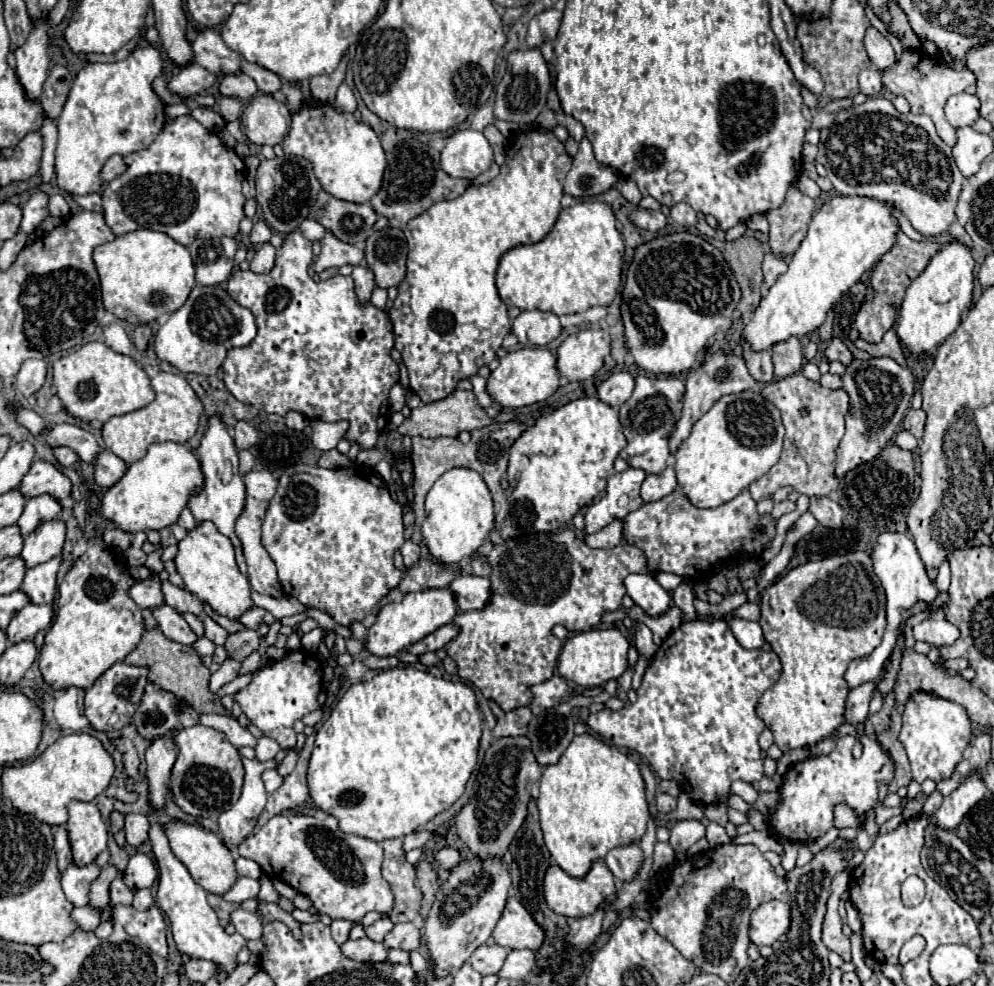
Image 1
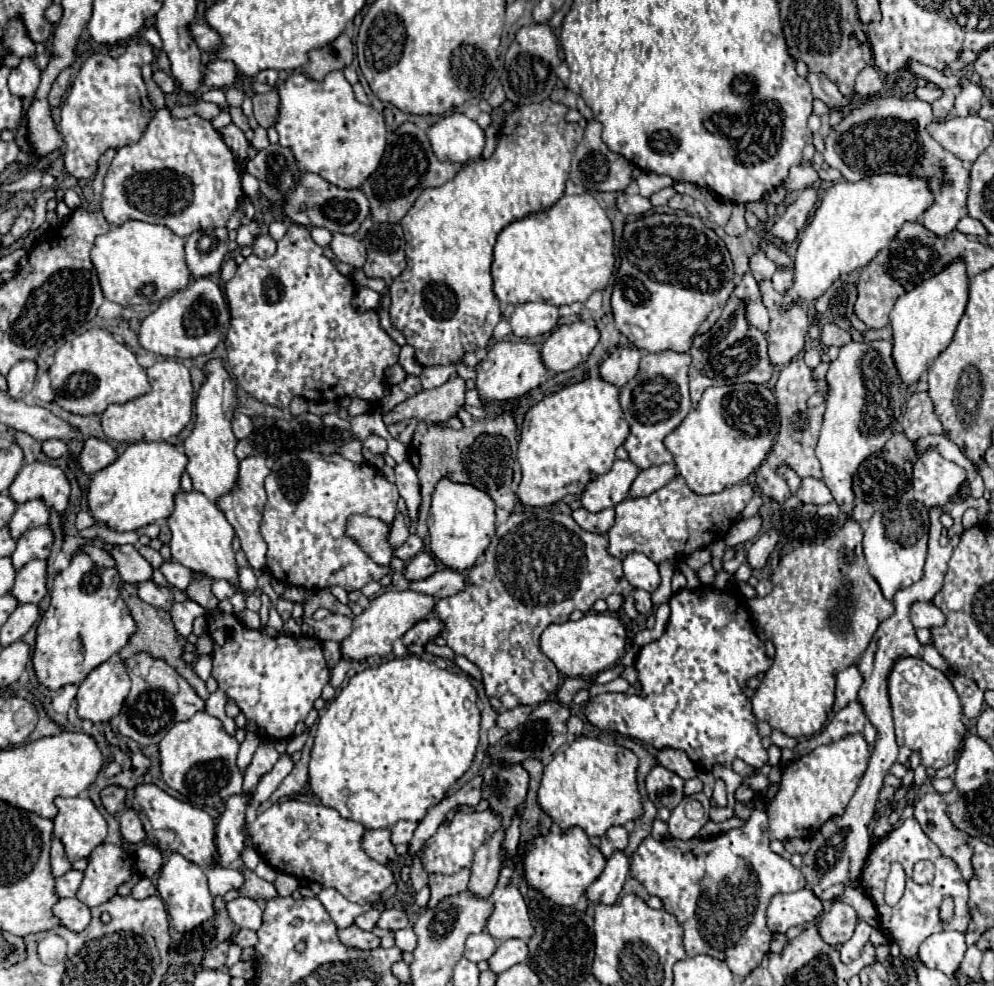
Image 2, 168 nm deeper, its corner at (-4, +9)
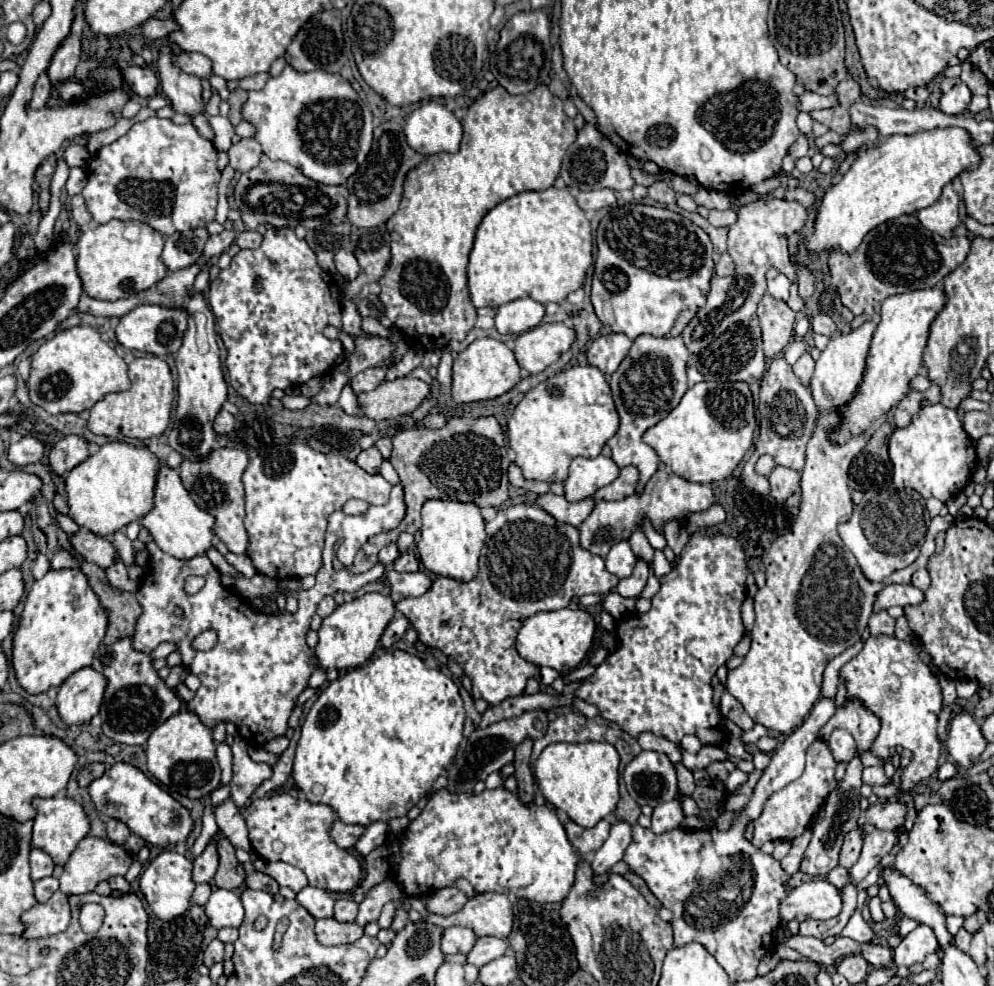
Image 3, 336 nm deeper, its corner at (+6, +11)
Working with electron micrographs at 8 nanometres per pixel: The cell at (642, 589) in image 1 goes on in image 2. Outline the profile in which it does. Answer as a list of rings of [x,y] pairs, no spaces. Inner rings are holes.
[[[627,555],[623,561],[623,573],[633,587],[649,593],[653,593],[661,585],[659,567],[651,559],[647,559],[647,555]]]

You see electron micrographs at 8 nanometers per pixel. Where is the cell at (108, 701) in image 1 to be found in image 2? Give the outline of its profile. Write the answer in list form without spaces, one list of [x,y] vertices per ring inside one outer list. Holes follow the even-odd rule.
[[[109,659],[93,669],[77,691],[77,713],[93,723],[119,715],[131,689],[127,667],[121,659]]]

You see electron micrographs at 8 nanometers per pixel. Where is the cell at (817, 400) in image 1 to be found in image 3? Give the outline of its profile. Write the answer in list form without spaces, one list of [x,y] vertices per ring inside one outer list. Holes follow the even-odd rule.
[[[775,357],[771,361],[771,365],[767,367],[765,375],[761,377],[757,413],[759,413],[759,437],[757,437],[753,455],[743,465],[741,481],[747,489],[761,493],[761,495],[769,495],[769,483],[765,481],[763,475],[757,475],[757,471],[755,471],[757,459],[761,457],[761,453],[771,453],[771,457],[775,459],[777,465],[801,471],[805,465],[807,441],[811,439],[817,419],[819,419],[819,411],[813,401],[811,387],[797,379],[791,365],[783,357]]]

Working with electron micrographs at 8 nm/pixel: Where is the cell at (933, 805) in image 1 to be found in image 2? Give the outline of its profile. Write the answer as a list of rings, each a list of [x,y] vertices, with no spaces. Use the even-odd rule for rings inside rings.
[[[927,793],[915,803],[915,819],[923,827],[925,835],[939,847],[943,857],[955,861],[963,881],[975,877],[975,867],[971,863],[973,849],[965,831],[957,829],[947,813],[947,801],[939,793]]]

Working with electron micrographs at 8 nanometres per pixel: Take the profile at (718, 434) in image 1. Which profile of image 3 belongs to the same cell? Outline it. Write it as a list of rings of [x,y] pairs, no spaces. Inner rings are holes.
[[[697,383],[681,403],[657,425],[645,431],[643,441],[655,449],[661,463],[693,483],[721,481],[733,473],[753,445],[753,397],[747,383]]]

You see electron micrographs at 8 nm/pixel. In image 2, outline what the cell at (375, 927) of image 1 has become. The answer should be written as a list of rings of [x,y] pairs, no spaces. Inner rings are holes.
[[[371,909],[371,911],[363,913],[363,915],[359,915],[359,917],[355,919],[355,925],[361,927],[361,929],[365,929],[365,931],[371,931],[371,929],[377,925],[379,917],[381,917],[381,911],[379,911],[379,909]]]

